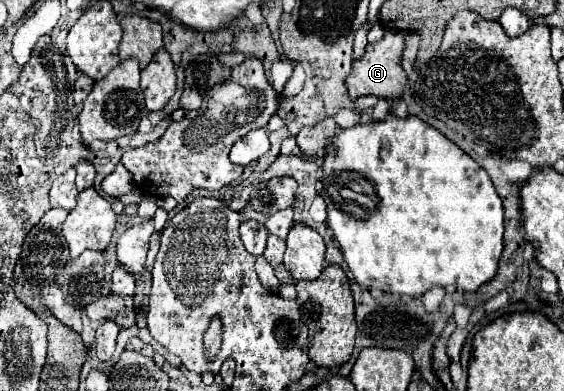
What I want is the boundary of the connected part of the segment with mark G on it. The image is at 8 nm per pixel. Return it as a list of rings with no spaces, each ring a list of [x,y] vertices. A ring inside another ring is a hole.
[[[385,30],[385,36],[377,44],[367,44],[365,56],[353,62],[353,70],[345,80],[349,98],[355,100],[357,96],[373,94],[377,98],[397,100],[403,94],[403,88],[407,86],[407,74],[401,66],[403,48],[405,48],[405,32],[393,32],[393,30]]]

